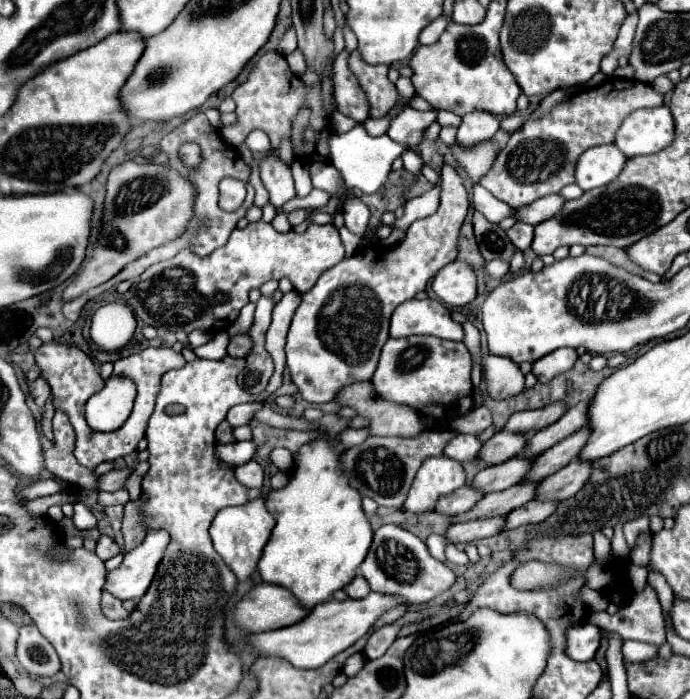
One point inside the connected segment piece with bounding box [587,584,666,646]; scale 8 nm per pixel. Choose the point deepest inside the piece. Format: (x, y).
(641, 620)

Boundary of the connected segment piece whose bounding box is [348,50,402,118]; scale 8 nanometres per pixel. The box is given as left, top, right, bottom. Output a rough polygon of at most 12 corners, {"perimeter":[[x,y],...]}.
{"perimeter":[[348,58],[360,80],[370,118],[384,116],[402,98],[388,80],[388,66]]}

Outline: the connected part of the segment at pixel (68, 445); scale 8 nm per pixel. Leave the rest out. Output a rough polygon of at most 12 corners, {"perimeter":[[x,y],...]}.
{"perimeter":[[54,416],[46,470],[76,490],[98,490],[100,476],[76,460],[68,416]]}

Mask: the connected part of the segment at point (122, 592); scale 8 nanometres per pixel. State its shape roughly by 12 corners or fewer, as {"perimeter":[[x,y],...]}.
{"perimeter":[[150,530],[108,572],[104,590],[142,598],[164,558],[170,534]]}

